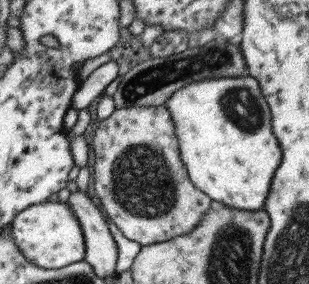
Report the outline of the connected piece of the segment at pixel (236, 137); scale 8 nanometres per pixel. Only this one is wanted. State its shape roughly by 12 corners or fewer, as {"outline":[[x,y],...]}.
{"outline":[[257,81],[164,104],[193,187],[261,210],[281,150]]}

